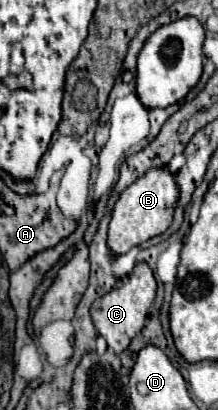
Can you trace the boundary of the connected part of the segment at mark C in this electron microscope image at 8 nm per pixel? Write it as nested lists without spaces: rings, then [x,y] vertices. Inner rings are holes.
[[[141,261],[133,267],[133,271],[123,277],[109,293],[105,293],[103,297],[99,297],[93,307],[91,307],[91,317],[93,317],[93,323],[95,323],[95,329],[99,335],[105,337],[107,345],[115,351],[115,353],[121,353],[129,347],[131,339],[145,327],[145,319],[147,319],[147,307],[153,303],[155,299],[155,289],[157,289],[157,283],[155,283],[155,277],[153,277],[153,271],[151,267]]]

